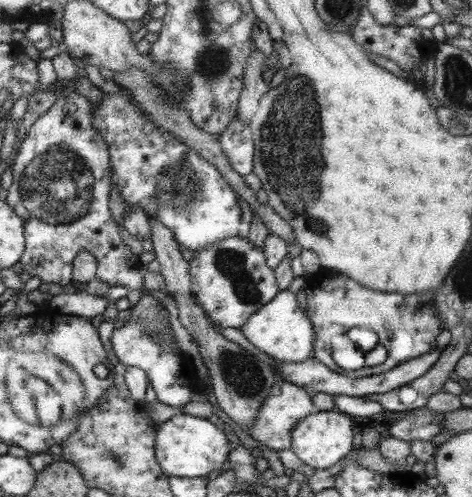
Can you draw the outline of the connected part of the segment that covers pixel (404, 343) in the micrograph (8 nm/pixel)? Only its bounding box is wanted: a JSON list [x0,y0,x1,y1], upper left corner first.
[302,270,444,378]

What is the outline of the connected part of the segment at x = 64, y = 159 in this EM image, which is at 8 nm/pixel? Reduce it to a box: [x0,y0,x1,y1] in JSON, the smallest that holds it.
[6,94,144,291]

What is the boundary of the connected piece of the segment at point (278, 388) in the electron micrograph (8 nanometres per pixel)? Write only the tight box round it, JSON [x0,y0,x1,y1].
[246,376,313,452]

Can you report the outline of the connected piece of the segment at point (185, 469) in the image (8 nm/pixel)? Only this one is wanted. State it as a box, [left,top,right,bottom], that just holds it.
[156,413,229,478]

